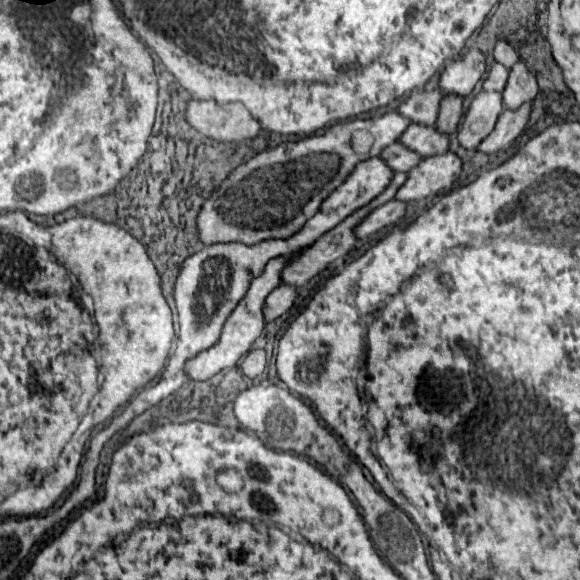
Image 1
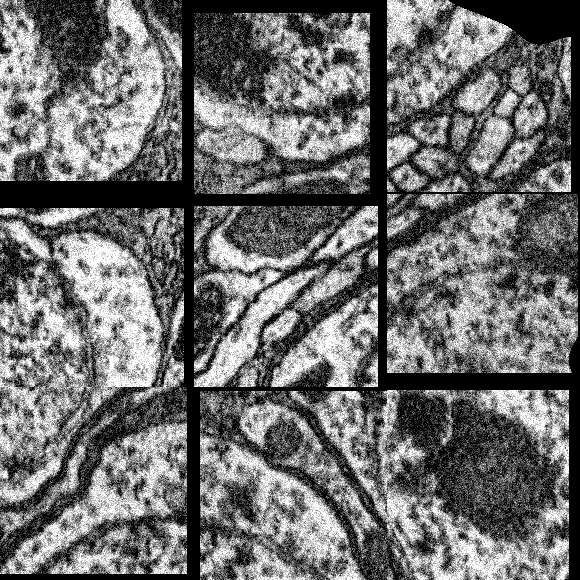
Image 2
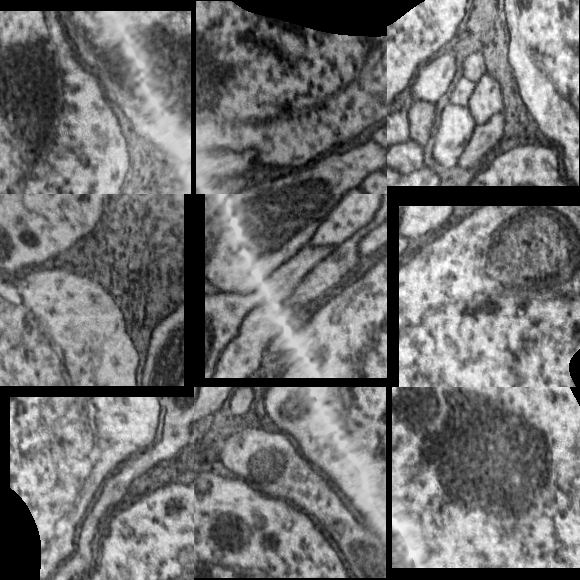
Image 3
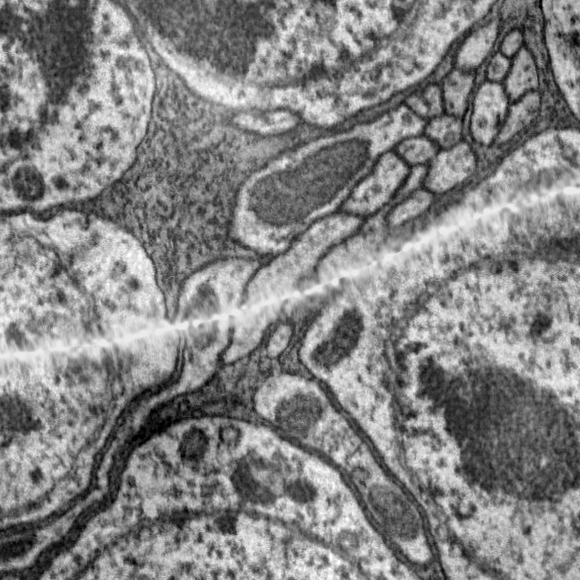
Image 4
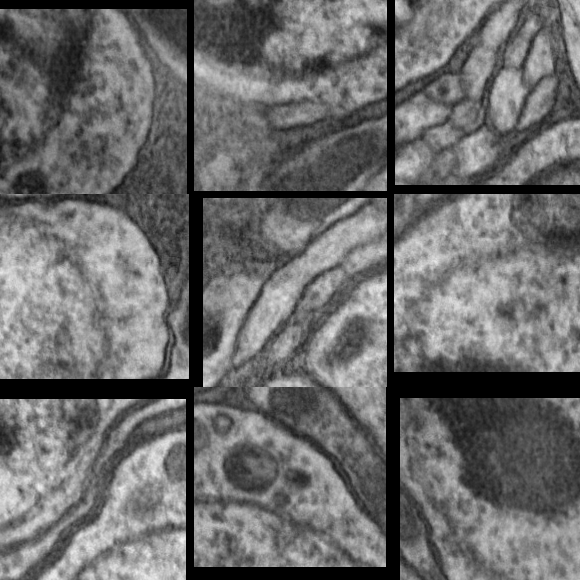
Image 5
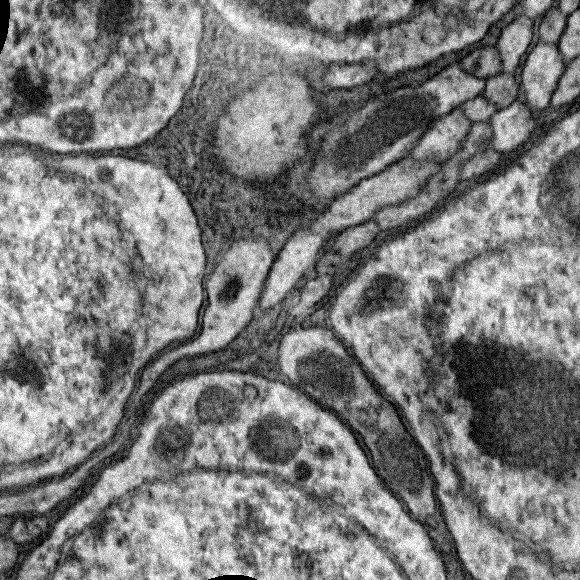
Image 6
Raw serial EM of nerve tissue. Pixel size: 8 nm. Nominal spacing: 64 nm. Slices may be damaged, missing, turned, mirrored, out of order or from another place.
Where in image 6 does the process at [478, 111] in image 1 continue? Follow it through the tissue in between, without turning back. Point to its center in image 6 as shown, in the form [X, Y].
[545, 65]

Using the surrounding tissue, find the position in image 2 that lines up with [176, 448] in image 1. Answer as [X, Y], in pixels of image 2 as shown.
[160, 448]

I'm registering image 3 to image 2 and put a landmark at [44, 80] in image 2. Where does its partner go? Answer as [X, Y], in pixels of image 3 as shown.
[5, 165]

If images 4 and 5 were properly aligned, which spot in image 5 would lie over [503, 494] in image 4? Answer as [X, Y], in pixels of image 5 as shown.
[508, 507]

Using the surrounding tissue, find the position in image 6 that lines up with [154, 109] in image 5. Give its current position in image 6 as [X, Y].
[202, 55]

